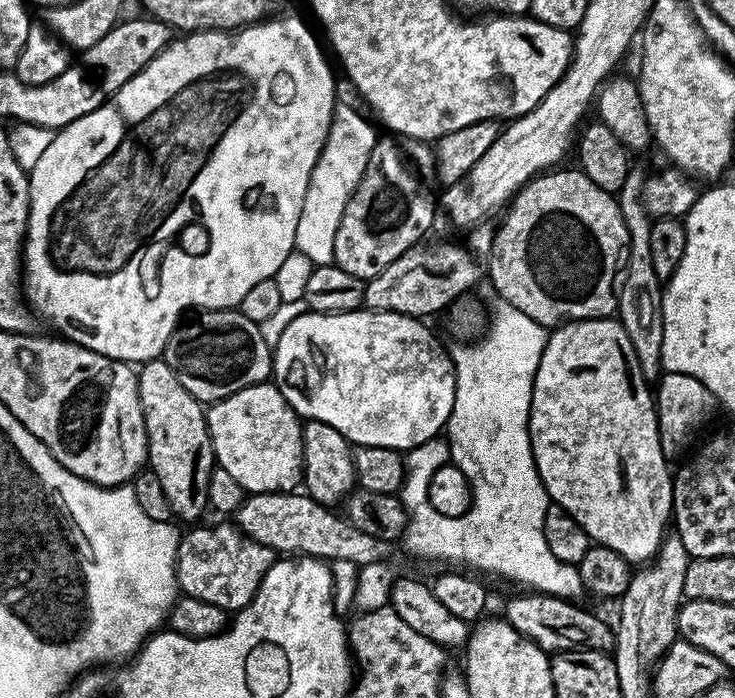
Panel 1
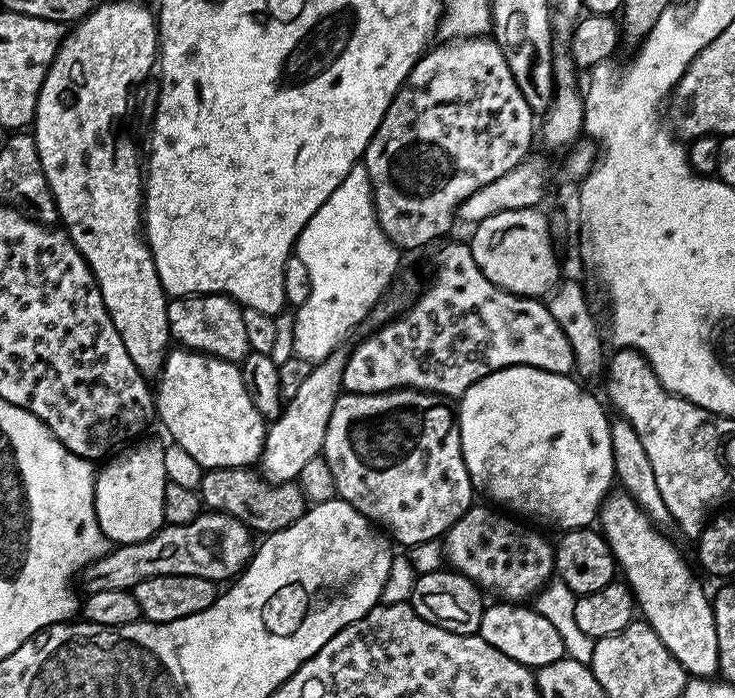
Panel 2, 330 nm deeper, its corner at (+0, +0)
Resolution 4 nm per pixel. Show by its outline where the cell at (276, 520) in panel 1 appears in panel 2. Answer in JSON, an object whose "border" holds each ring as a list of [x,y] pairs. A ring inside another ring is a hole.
{"border":[[[204,510],[201,511],[200,515],[195,516],[191,522],[188,524],[174,524],[171,522],[165,523],[164,527],[159,528],[158,531],[155,532],[153,536],[150,538],[146,538],[142,542],[134,542],[133,544],[121,544],[119,546],[113,547],[111,550],[112,553],[109,556],[104,556],[101,560],[96,560],[92,565],[89,566],[88,569],[85,567],[83,569],[84,572],[84,580],[88,583],[86,586],[88,592],[97,592],[98,590],[102,590],[103,588],[123,588],[125,590],[135,589],[136,584],[138,582],[142,582],[146,578],[152,578],[154,576],[197,576],[198,578],[206,578],[207,580],[213,582],[221,582],[220,580],[224,580],[223,582],[228,582],[233,579],[237,574],[244,571],[245,564],[248,563],[252,558],[252,554],[254,551],[254,540],[252,544],[252,539],[254,539],[253,533],[250,531],[247,524],[243,524],[238,518],[234,518],[228,512],[222,511],[213,511],[213,510]]]}

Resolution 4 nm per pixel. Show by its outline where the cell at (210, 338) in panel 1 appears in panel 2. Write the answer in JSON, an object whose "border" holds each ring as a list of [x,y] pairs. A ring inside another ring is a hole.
{"border":[[[201,294],[169,299],[168,330],[177,345],[194,352],[205,352],[207,356],[216,356],[220,360],[240,362],[250,351],[246,342],[246,326],[242,322],[241,305],[231,296]]]}

